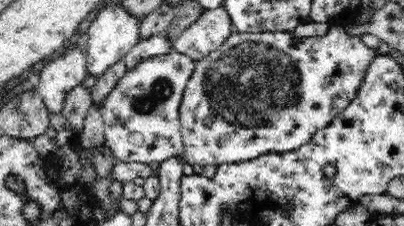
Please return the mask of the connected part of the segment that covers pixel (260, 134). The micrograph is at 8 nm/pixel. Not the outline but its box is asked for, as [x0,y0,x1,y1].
[179,26,377,165]

